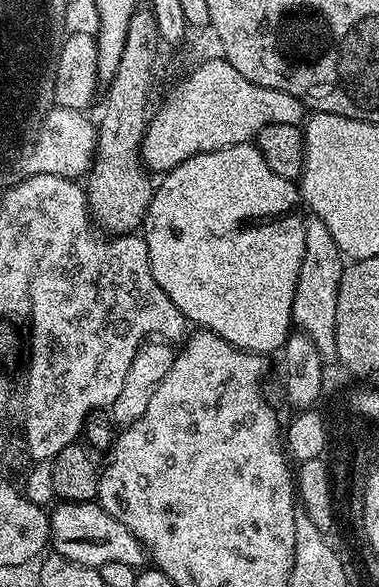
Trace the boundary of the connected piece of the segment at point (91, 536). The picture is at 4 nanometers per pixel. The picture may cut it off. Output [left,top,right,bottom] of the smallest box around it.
[49,501,147,567]

